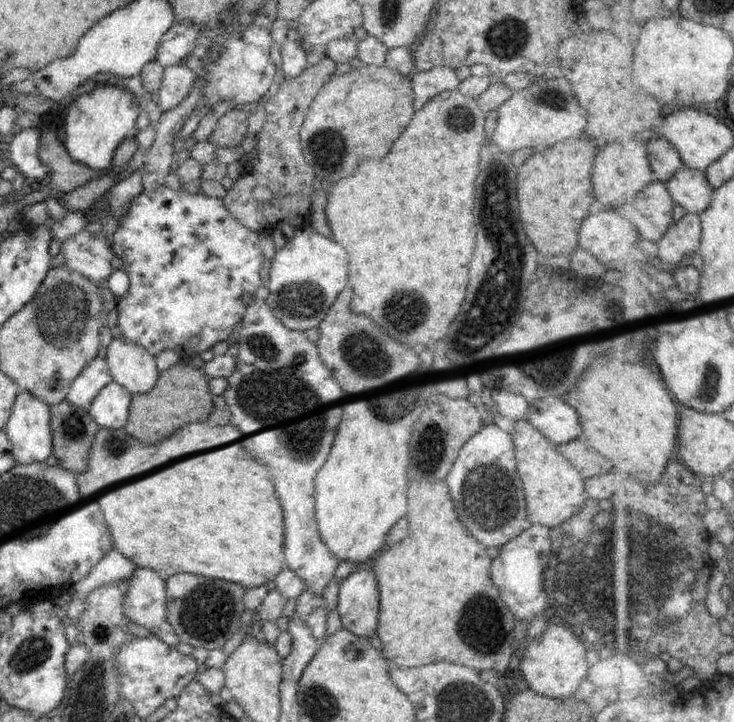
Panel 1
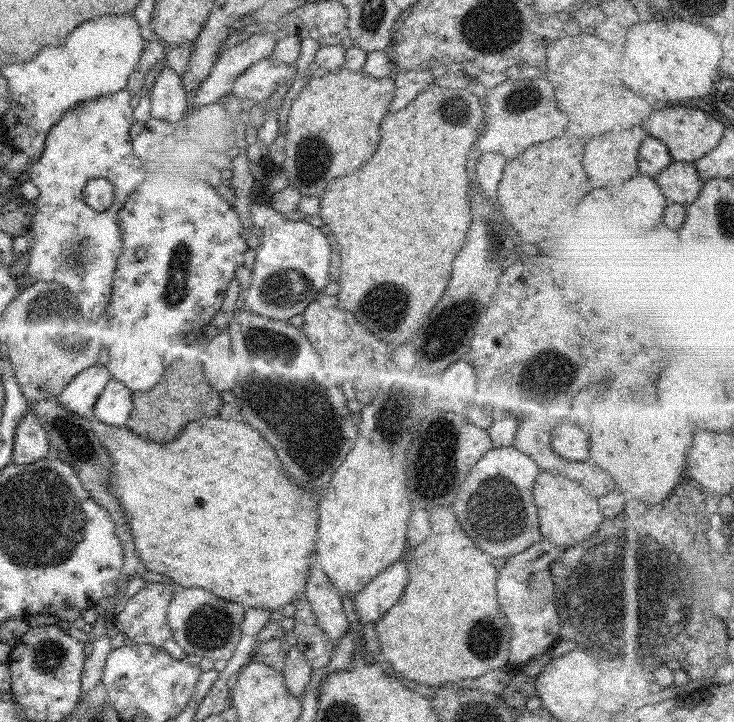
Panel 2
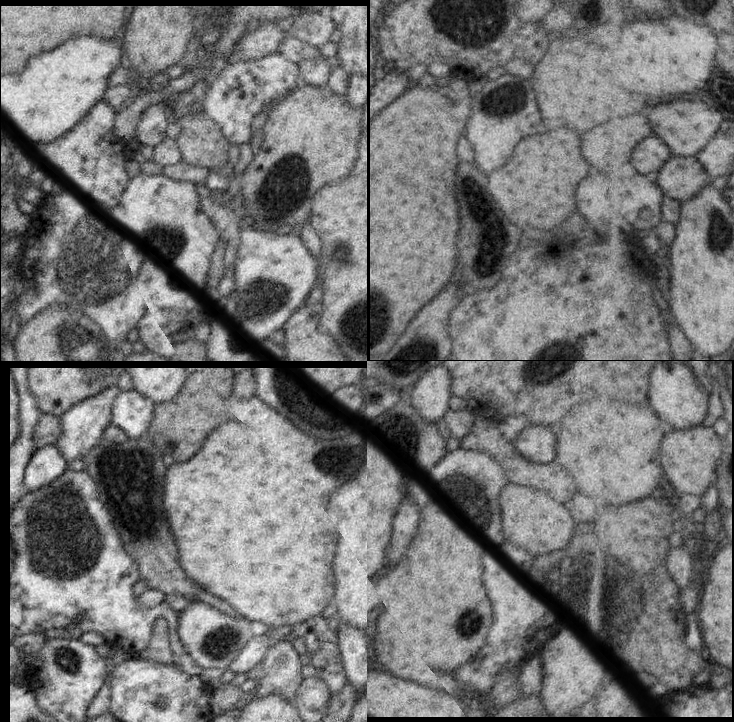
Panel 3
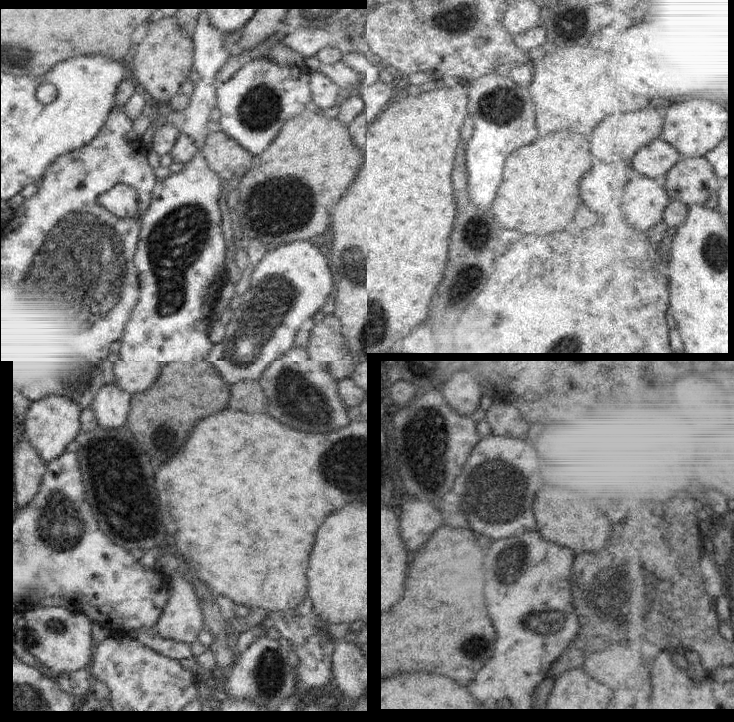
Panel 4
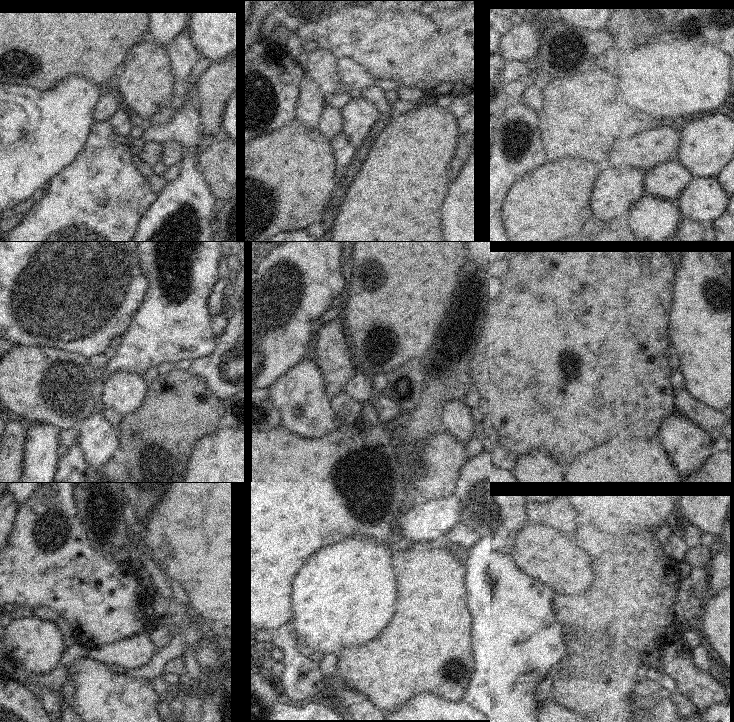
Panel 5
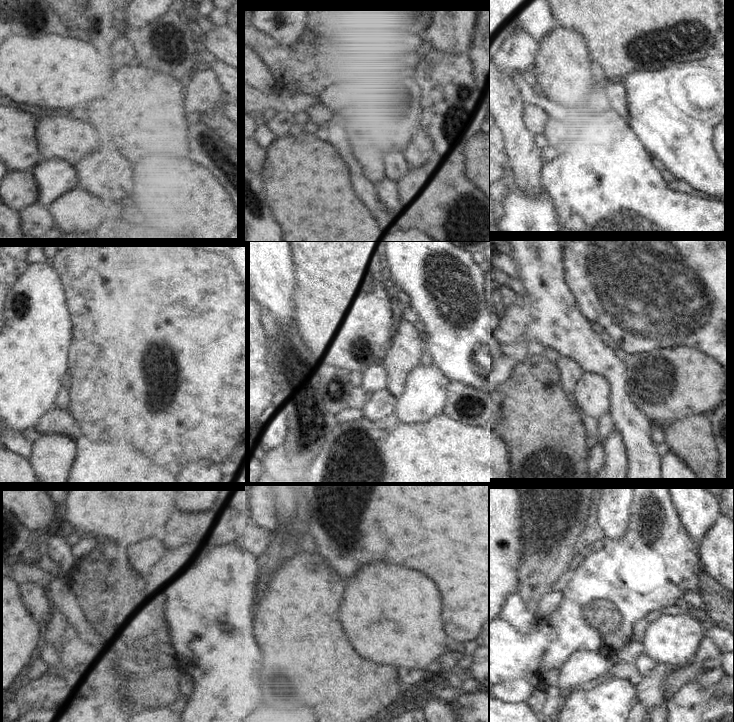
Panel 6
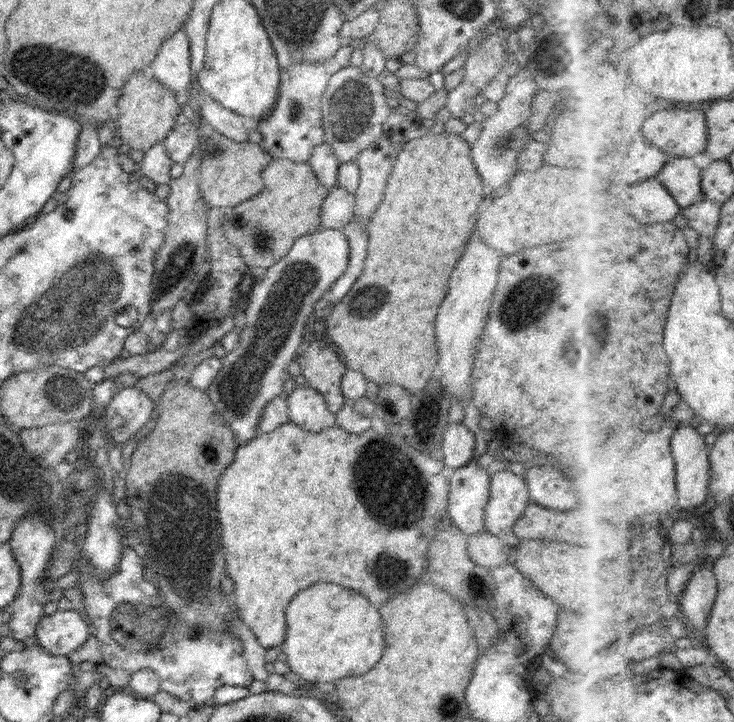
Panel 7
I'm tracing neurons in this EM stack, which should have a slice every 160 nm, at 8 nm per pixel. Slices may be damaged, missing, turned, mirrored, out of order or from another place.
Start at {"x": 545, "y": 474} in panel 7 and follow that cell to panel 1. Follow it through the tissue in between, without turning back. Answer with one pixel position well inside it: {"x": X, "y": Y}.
{"x": 559, "y": 423}

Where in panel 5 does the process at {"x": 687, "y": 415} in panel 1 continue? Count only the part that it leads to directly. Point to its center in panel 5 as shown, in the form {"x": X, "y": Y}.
{"x": 707, "y": 500}

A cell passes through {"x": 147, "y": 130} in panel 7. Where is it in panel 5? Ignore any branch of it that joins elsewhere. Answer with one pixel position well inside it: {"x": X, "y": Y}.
{"x": 148, "y": 84}

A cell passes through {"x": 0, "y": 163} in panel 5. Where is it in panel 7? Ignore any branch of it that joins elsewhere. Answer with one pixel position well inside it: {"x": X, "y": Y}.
{"x": 43, "y": 143}

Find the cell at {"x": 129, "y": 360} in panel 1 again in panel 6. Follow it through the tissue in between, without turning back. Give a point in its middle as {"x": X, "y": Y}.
{"x": 591, "y": 395}

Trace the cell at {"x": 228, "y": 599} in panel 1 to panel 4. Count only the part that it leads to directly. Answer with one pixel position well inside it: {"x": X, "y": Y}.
{"x": 182, "y": 621}

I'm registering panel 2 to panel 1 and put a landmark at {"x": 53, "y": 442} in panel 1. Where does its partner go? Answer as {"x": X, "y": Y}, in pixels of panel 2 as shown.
{"x": 55, "y": 427}

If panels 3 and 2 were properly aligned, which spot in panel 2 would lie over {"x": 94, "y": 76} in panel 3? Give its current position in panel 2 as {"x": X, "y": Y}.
{"x": 108, "y": 68}

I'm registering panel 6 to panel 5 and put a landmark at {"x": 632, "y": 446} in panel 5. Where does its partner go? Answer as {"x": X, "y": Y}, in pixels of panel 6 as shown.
{"x": 108, "y": 448}

